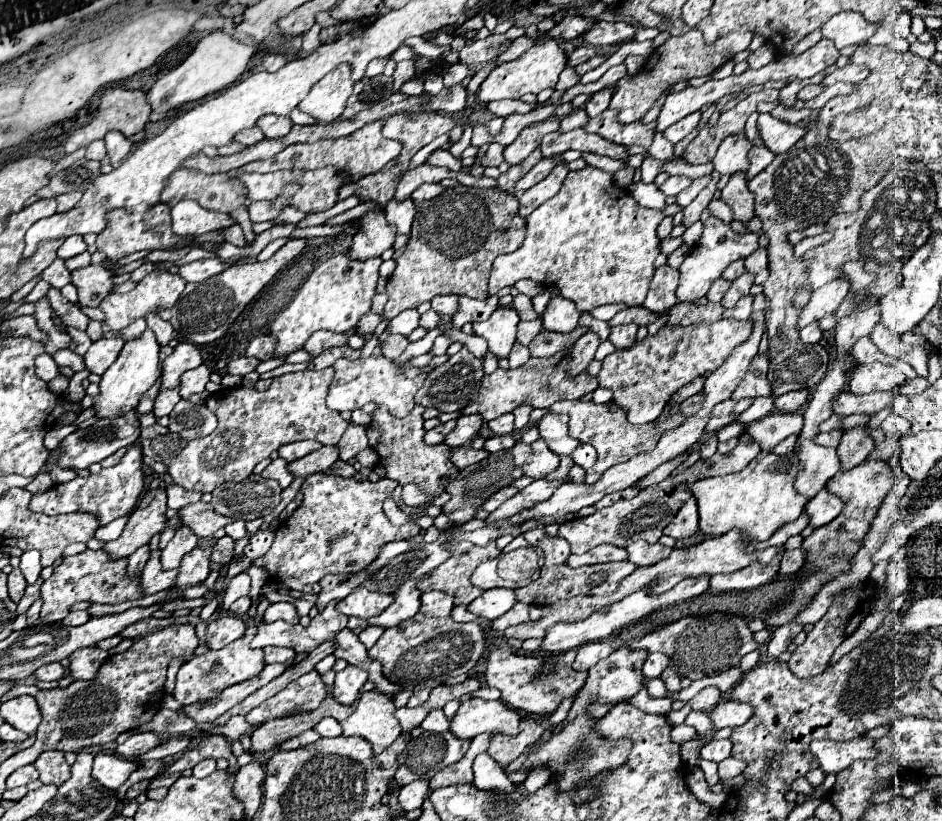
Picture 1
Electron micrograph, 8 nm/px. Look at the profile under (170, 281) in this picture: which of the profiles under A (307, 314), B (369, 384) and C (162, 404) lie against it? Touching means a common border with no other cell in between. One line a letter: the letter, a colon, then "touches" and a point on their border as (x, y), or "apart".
A: apart
B: apart
C: apart

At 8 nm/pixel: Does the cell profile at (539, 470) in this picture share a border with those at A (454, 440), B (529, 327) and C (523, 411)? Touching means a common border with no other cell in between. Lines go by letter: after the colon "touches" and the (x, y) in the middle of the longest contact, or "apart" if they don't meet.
A: apart
B: apart
C: apart

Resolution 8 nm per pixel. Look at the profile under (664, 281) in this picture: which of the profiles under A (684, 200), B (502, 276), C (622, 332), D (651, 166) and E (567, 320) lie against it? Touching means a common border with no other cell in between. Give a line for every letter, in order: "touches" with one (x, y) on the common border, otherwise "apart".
A: apart
B: touches (649, 287)
C: apart
D: apart
E: apart

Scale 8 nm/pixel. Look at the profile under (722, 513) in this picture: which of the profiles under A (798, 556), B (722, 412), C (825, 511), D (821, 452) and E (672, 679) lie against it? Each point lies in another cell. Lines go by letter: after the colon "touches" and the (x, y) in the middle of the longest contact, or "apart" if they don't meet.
A: apart
B: apart
C: touches (805, 505)
D: touches (796, 477)
E: apart

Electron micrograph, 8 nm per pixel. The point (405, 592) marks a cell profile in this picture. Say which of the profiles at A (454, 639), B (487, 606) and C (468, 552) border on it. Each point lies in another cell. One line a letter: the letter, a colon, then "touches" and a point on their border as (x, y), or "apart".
A: touches (410, 616)
B: apart
C: touches (417, 587)

